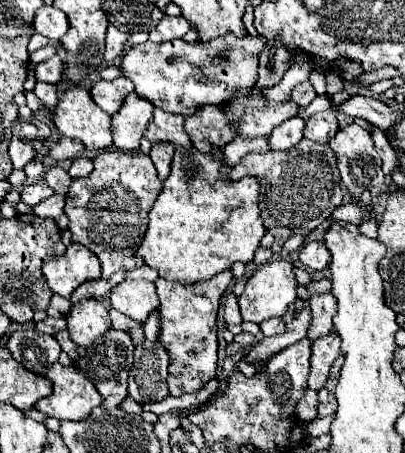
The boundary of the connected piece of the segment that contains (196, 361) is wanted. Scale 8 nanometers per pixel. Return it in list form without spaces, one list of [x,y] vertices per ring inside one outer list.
[[[220,272],[216,278],[182,286],[178,282],[168,282],[164,278],[156,280],[158,296],[160,296],[160,330],[158,342],[168,350],[172,364],[168,366],[168,392],[170,396],[194,394],[204,388],[206,382],[216,378],[216,362],[218,362],[218,342],[216,342],[216,316],[224,290],[232,282],[232,272]]]

